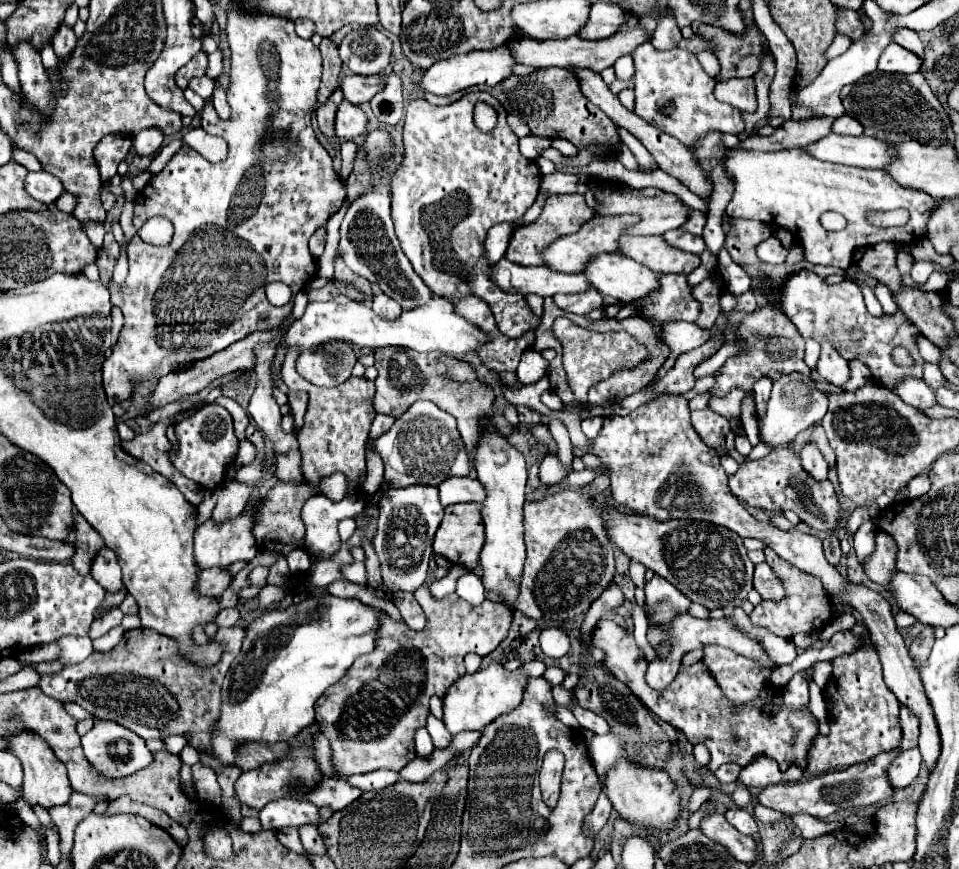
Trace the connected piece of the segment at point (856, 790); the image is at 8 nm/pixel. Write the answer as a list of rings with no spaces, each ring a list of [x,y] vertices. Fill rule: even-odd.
[[[900,709],[900,727],[902,727],[902,739],[900,745],[888,753],[880,753],[880,757],[872,757],[872,761],[864,761],[860,765],[850,765],[844,771],[836,771],[836,773],[826,773],[826,775],[818,775],[812,777],[808,781],[796,783],[796,785],[770,785],[766,787],[760,795],[758,795],[758,803],[770,809],[776,809],[780,813],[786,815],[796,815],[796,813],[808,813],[812,817],[818,819],[826,819],[836,811],[844,811],[844,809],[862,809],[862,807],[878,807],[882,805],[886,799],[890,799],[894,795],[894,787],[888,781],[888,769],[892,765],[892,761],[896,759],[896,755],[900,755],[900,751],[912,749],[918,745],[918,721],[916,715],[908,713],[908,709]]]

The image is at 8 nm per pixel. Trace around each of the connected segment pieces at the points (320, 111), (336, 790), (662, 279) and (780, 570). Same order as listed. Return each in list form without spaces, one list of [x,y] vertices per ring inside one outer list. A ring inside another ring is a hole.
[[[336,89],[336,91],[328,97],[328,101],[316,109],[318,127],[320,127],[320,131],[322,131],[326,137],[332,137],[332,135],[334,135],[334,133],[332,133],[332,121],[334,121],[334,115],[336,115],[336,109],[338,109],[340,101],[342,101],[342,93],[340,93],[340,89]]]
[[[322,777],[322,781],[318,781],[318,785],[306,795],[306,799],[316,807],[330,807],[334,811],[340,811],[352,801],[356,801],[356,797],[360,795],[362,791],[348,785],[344,779]]]
[[[666,273],[658,277],[660,289],[642,299],[632,301],[628,307],[636,307],[638,317],[648,321],[660,339],[662,325],[674,321],[694,323],[700,315],[700,301],[692,295],[686,273]]]
[[[764,549],[766,553],[766,563],[772,567],[772,571],[782,579],[784,583],[784,599],[780,601],[760,601],[754,611],[750,613],[750,621],[756,627],[764,627],[770,633],[778,635],[778,637],[786,637],[790,639],[796,633],[806,633],[806,625],[818,625],[818,629],[822,627],[822,609],[828,607],[828,597],[822,589],[822,583],[816,581],[816,577],[796,569],[794,565],[788,565],[784,559],[780,559],[772,549]]]

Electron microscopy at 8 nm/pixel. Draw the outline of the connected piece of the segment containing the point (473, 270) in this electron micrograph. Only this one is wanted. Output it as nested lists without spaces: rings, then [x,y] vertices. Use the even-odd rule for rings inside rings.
[[[472,91],[448,107],[436,107],[424,97],[412,99],[406,107],[404,119],[406,155],[396,179],[392,181],[392,219],[402,251],[434,295],[448,299],[460,299],[466,295],[482,297],[490,305],[498,329],[508,337],[520,337],[526,329],[538,327],[540,319],[532,317],[528,305],[524,305],[524,297],[508,295],[490,281],[490,265],[482,259],[486,231],[498,223],[520,219],[536,201],[542,177],[538,165],[520,155],[518,137],[510,131],[506,117],[508,115],[500,101],[484,91]],[[478,101],[484,101],[498,111],[498,125],[490,133],[482,133],[474,127],[472,111]]]

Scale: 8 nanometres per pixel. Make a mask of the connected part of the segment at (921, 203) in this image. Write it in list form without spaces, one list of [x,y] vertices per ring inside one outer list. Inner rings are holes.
[[[710,131],[700,137],[690,151],[698,159],[702,173],[712,183],[712,171],[718,165],[724,165],[726,173],[734,183],[732,199],[726,207],[728,217],[742,219],[758,219],[772,227],[788,229],[796,241],[804,247],[804,259],[808,265],[832,265],[840,269],[848,269],[850,255],[856,249],[880,243],[880,241],[918,241],[924,237],[926,219],[930,209],[936,205],[936,199],[926,193],[904,189],[894,185],[894,181],[876,169],[860,169],[848,165],[834,165],[814,159],[802,149],[786,149],[786,151],[746,151],[746,149],[730,149],[722,145],[722,133]],[[904,207],[910,211],[910,221],[904,227],[888,227],[874,229],[866,221],[866,211],[890,211]],[[824,211],[838,211],[848,219],[848,227],[844,233],[828,233],[820,225],[820,215]]]

